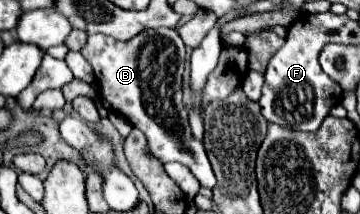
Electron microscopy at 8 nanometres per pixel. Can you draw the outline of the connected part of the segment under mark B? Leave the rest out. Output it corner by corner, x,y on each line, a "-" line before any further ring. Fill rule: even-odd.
159,27
145,29
129,41
119,41
107,35
89,35
83,57
91,63
101,97
105,97
117,113
147,135
151,153
161,161
177,161
187,165
203,187
213,189
217,179
203,149
189,129
187,111
181,103
181,77
185,65
185,45
177,29

